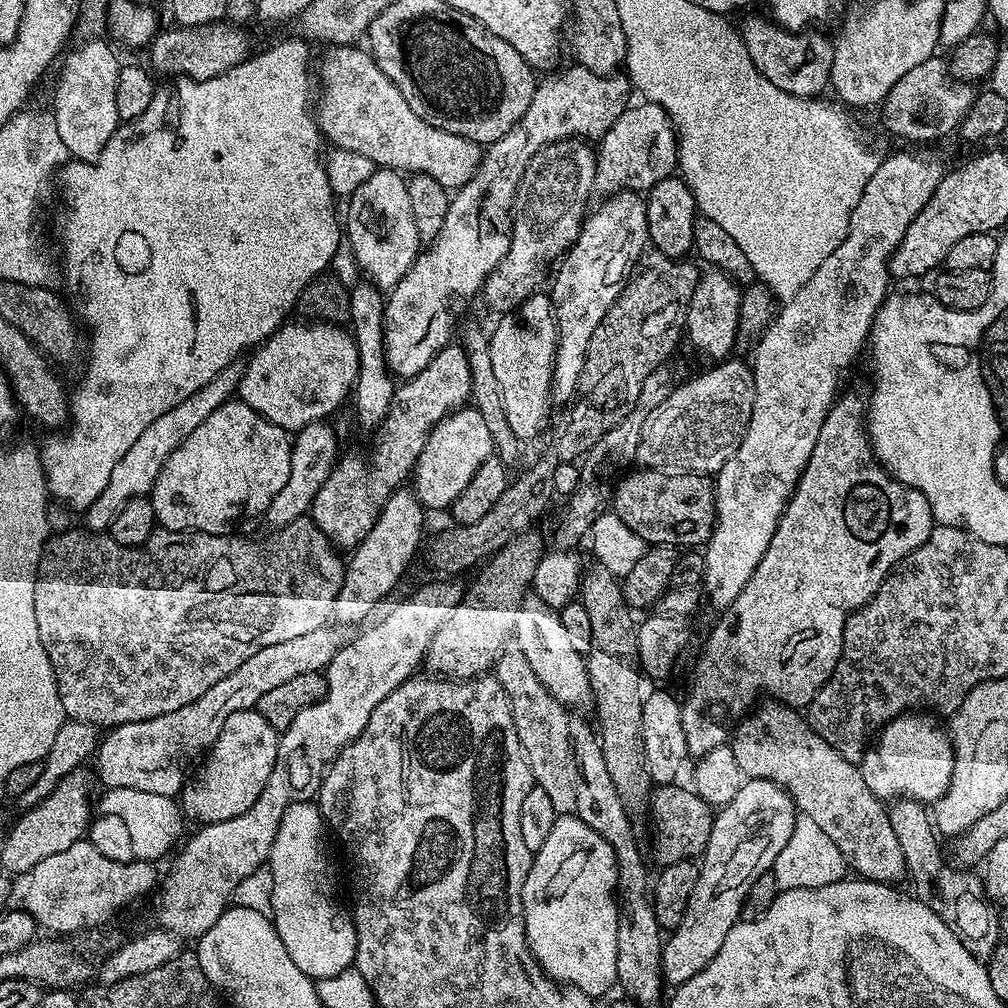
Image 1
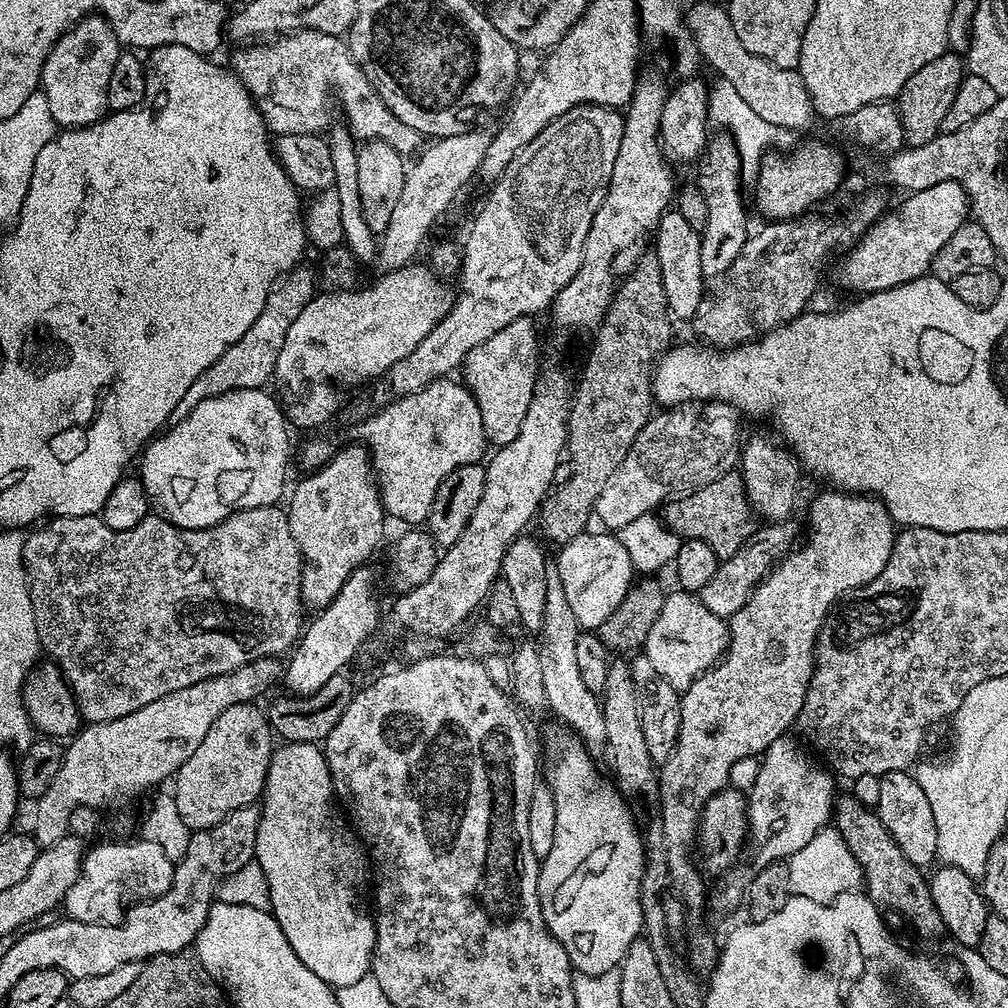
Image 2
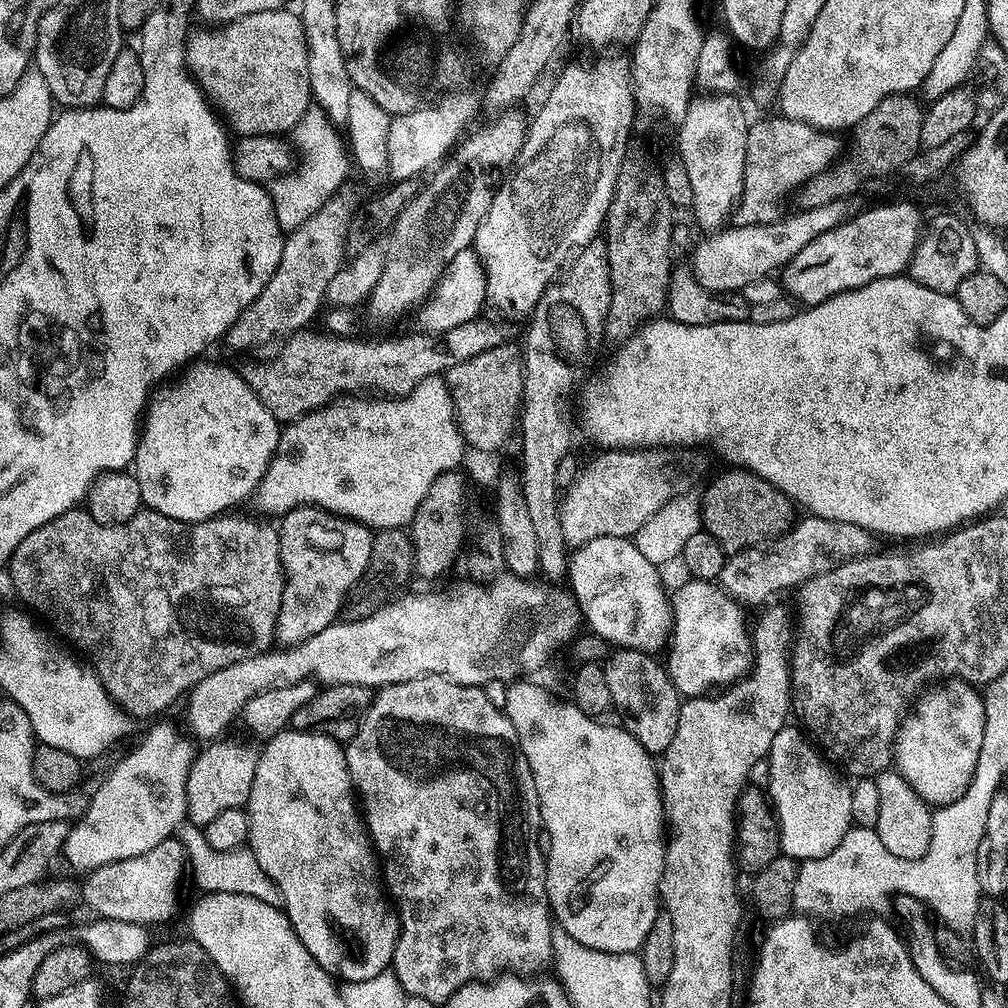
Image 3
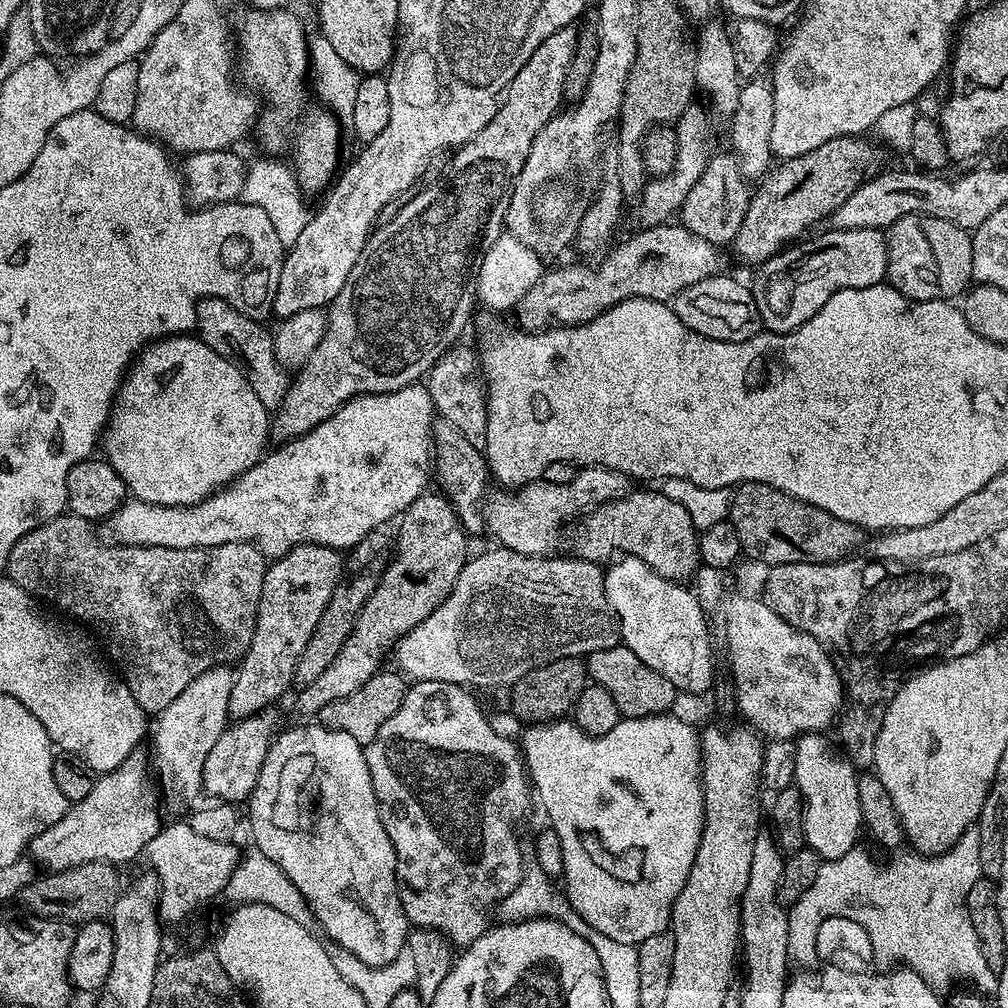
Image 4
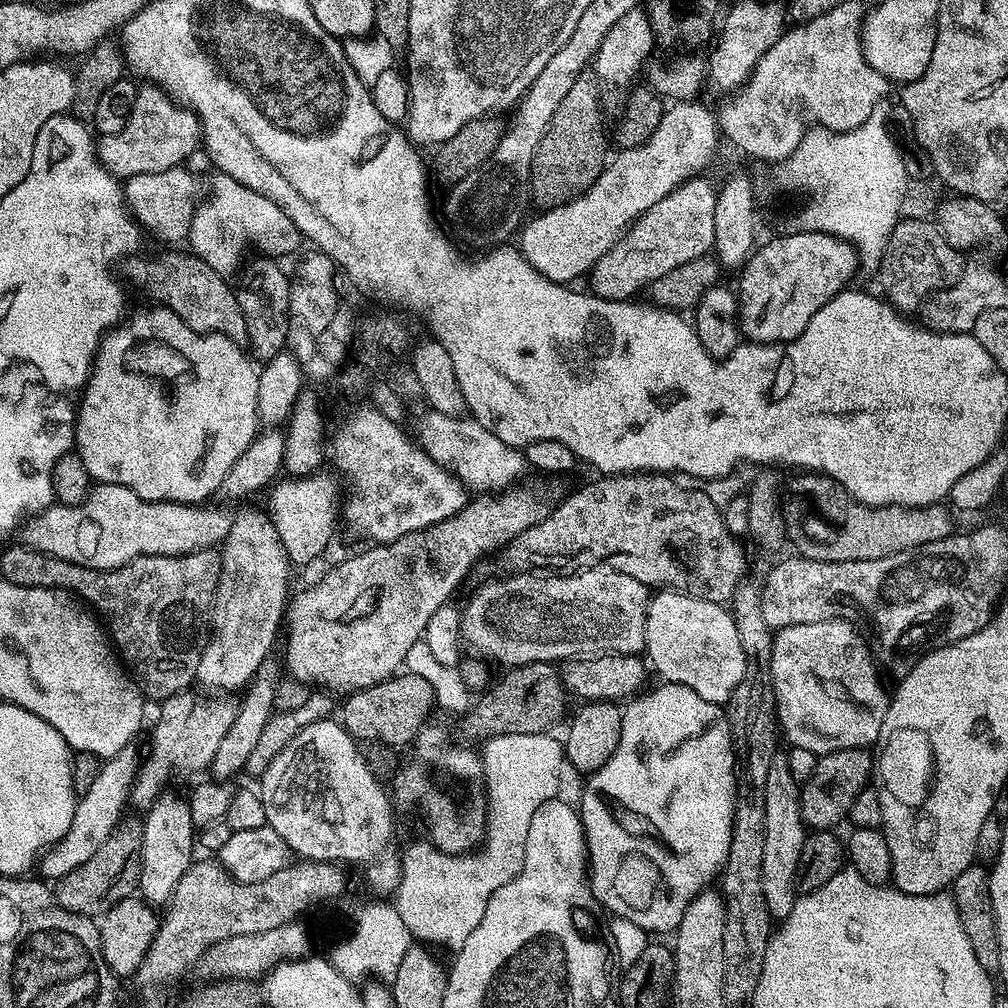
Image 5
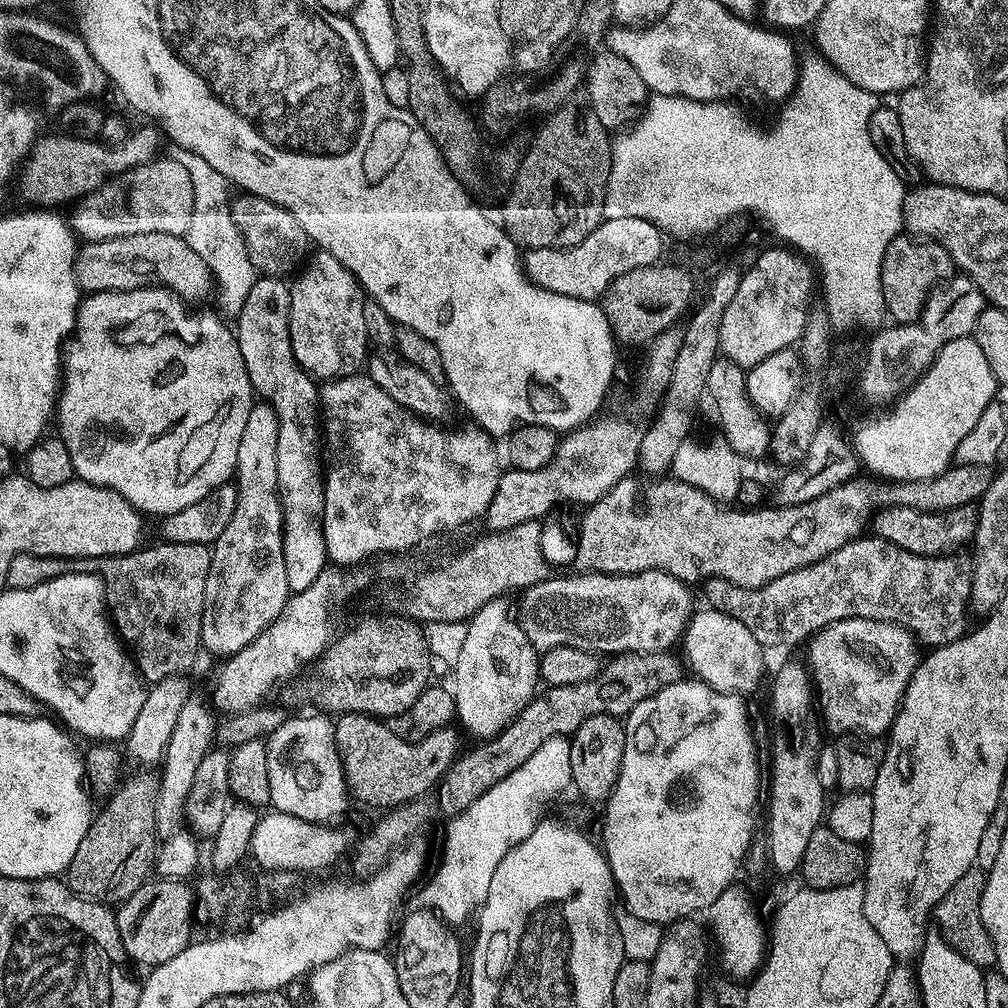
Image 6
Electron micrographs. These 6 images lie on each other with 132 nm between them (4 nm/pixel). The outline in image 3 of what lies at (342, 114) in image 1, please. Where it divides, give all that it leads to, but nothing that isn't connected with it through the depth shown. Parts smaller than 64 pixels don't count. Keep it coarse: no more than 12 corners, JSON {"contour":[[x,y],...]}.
{"contour":[[287,7],[187,37],[192,80],[240,136],[313,107]]}

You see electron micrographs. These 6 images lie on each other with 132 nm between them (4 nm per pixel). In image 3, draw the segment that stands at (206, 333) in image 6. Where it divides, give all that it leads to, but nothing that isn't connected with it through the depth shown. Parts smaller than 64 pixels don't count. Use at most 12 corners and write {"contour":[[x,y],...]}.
{"contour":[[235,367],[149,395],[143,507],[187,524],[249,499],[282,431]]}

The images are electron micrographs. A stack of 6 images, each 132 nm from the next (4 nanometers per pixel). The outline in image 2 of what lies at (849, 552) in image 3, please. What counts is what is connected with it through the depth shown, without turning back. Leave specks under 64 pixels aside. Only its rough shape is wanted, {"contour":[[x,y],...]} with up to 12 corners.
{"contour":[[772,522],[698,593],[731,618],[797,543],[802,528]]}

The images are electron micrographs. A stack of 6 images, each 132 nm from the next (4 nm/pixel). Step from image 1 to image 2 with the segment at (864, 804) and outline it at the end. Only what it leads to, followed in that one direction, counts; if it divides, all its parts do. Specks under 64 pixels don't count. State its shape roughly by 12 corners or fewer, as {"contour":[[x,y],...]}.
{"contour":[[835,801],[834,826],[877,908],[945,935],[921,865],[871,807]]}

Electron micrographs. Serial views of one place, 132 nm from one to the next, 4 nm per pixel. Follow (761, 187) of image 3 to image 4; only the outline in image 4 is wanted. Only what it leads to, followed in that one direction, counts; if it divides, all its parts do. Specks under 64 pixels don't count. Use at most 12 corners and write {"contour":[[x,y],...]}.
{"contour":[[732,154],[713,155],[678,213],[717,246],[742,226],[750,184]]}

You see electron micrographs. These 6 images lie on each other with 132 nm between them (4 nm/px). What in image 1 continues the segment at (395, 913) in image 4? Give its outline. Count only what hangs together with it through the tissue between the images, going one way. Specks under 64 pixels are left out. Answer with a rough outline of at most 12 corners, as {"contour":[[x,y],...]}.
{"contour":[[292,804],[274,840],[270,919],[319,982],[356,962],[330,829]]}

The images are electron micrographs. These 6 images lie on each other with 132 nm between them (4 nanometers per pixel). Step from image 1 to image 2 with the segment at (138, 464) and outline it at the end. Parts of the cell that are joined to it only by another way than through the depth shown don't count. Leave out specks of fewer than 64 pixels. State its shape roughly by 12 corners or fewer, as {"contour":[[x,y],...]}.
{"contour":[[297,266],[238,338],[182,394],[172,420],[211,396],[264,388],[286,330],[318,292]]}

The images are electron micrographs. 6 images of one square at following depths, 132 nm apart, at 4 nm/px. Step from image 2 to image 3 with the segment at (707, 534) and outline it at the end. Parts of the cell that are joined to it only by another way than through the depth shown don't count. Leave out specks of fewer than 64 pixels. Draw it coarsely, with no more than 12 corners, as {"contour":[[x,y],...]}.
{"contour":[[743,468],[702,495],[702,528],[725,553],[767,545],[798,508]]}

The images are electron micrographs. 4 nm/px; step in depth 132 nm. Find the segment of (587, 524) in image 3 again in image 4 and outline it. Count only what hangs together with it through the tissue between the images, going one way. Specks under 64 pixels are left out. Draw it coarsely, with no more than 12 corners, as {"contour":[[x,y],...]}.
{"contour":[[584,466],[493,491],[487,531],[512,552],[548,558],[560,523],[627,496],[630,477]]}

